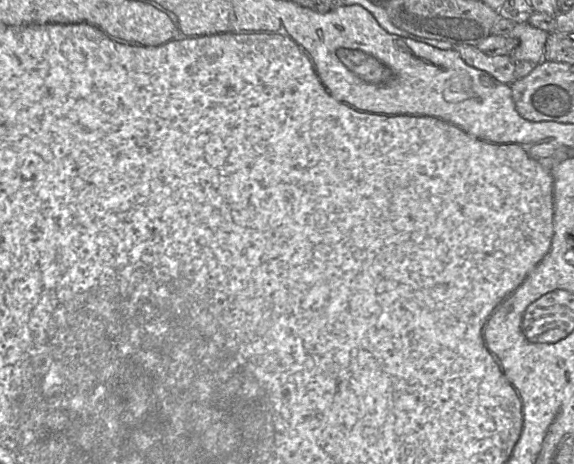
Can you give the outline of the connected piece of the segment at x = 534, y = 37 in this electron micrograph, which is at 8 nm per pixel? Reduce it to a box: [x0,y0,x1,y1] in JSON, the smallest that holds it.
[509,22,547,64]

